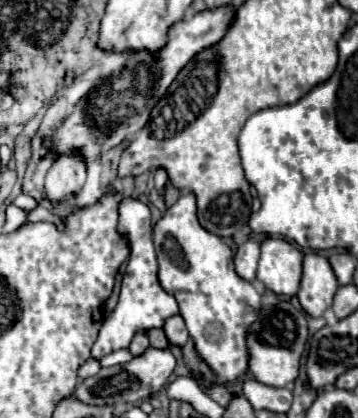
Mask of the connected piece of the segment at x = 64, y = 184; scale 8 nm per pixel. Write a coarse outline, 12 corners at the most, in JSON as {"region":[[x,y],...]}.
{"region":[[59,155],[45,175],[49,199],[77,195],[85,183],[85,157]]}

